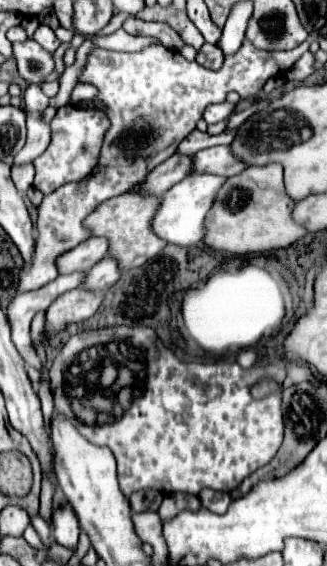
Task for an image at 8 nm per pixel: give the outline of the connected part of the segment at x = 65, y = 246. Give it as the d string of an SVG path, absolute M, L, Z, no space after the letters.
M244 41L236 53L226 55L220 71L204 69L194 61L186 61L178 51L170 51L160 45L138 53L94 49L80 81L88 81L98 87L96 101L104 101L108 105L106 115L112 127L104 137L94 175L90 175L88 181L62 185L54 193L46 195L38 205L34 257L26 269L20 269L18 293L34 291L54 281L58 275L54 265L56 257L90 237L82 221L102 201L128 193L156 165L174 155L178 143L196 127L210 103L222 103L230 91L240 93L244 99L256 97L268 79L288 71L302 57L302 53L308 51L308 47L310 43L304 41L294 51L264 51L250 45L250 41Z

